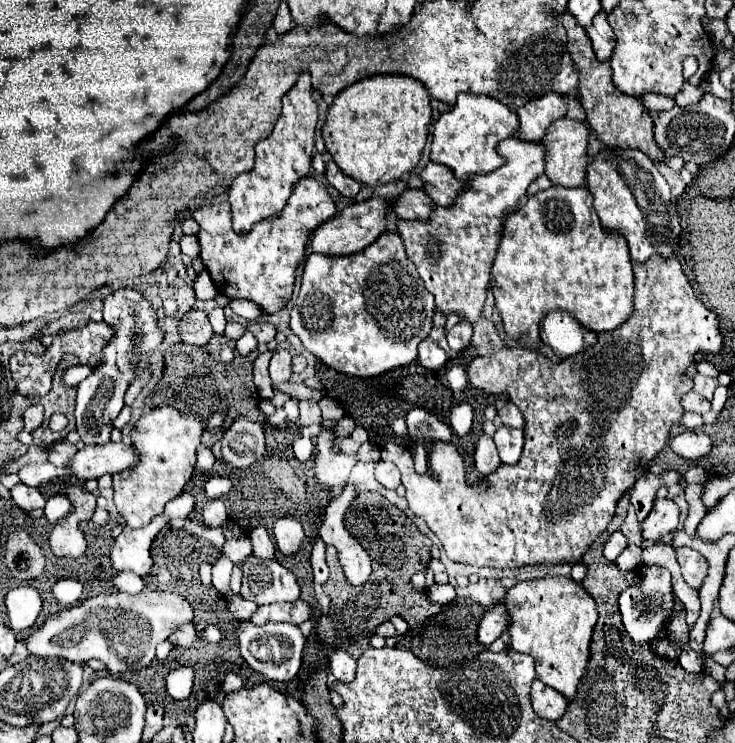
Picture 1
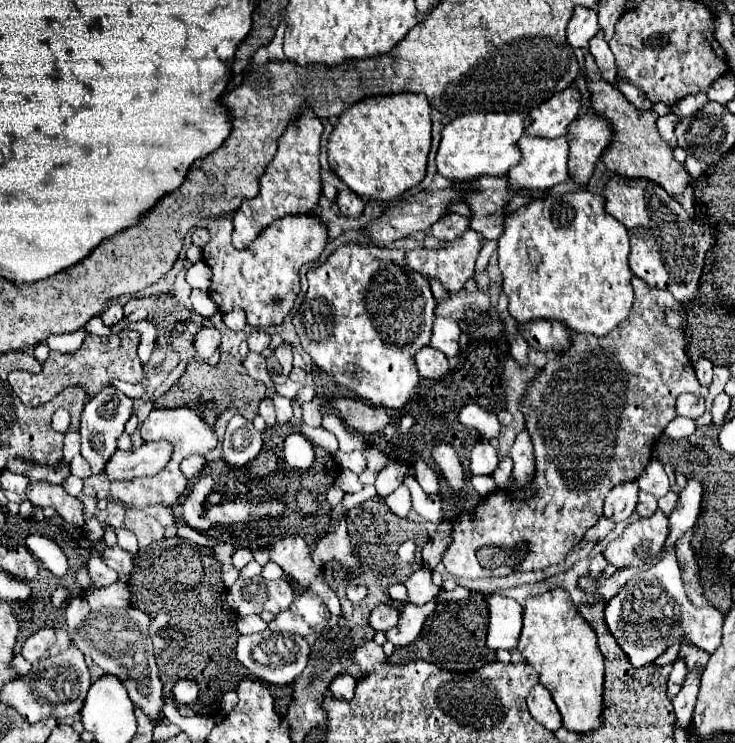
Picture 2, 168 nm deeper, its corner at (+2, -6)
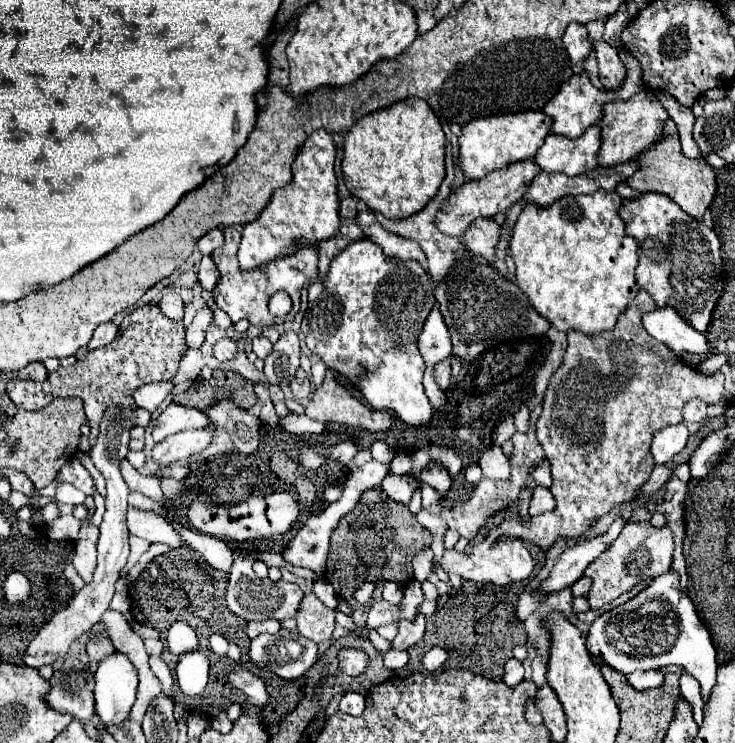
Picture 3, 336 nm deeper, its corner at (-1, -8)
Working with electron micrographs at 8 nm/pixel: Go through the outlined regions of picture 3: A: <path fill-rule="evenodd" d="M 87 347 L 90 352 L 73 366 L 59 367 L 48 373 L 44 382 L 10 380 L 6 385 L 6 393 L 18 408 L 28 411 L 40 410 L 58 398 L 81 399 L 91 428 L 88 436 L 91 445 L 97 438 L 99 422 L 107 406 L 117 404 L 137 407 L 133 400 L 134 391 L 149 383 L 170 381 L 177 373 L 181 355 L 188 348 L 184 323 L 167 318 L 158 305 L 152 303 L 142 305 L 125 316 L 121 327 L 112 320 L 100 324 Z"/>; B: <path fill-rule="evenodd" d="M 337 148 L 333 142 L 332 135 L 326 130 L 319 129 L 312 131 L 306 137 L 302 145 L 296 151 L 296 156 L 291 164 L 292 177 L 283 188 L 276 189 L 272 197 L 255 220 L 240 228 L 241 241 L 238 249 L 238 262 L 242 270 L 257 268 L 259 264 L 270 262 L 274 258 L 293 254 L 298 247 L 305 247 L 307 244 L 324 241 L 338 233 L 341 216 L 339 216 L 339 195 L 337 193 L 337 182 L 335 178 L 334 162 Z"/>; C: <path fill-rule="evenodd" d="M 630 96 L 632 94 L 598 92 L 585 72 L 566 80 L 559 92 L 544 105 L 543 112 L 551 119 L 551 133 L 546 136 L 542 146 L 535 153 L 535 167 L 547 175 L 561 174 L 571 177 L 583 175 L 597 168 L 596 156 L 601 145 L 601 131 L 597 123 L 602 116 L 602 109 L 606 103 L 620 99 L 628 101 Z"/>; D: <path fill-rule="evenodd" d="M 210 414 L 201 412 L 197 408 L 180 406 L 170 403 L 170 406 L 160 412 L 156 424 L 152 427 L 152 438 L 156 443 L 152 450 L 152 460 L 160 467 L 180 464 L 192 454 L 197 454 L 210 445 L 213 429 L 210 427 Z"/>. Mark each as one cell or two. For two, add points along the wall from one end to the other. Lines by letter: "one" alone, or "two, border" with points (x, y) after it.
A: two, border (120, 327), (113, 339), (106, 345), (89, 350)
B: one
C: two, border (596, 125), (590, 125), (578, 137), (571, 138), (558, 133), (551, 133)
D: two, border (209, 426), (183, 429), (167, 435), (156, 443)

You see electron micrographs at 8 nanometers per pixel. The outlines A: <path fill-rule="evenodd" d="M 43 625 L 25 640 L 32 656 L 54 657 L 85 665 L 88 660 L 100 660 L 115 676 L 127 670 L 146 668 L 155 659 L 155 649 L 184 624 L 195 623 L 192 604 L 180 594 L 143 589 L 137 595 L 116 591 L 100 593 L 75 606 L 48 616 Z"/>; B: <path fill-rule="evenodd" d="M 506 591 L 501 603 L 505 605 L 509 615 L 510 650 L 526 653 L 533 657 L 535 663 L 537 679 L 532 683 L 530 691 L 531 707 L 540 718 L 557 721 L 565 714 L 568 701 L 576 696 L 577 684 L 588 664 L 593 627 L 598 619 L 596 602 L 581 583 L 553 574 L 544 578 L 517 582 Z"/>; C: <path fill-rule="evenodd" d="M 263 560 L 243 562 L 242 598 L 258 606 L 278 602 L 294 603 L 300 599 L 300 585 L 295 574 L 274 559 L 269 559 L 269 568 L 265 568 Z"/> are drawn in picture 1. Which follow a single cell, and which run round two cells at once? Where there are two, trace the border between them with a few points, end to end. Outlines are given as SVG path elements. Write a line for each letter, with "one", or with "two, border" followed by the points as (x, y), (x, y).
A: one
B: two, border (537, 679), (540, 678), (553, 687), (567, 701)
C: one

